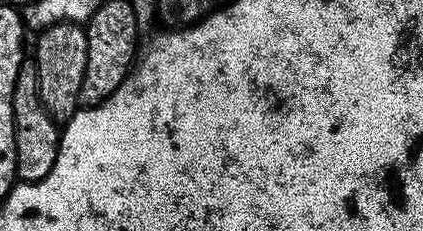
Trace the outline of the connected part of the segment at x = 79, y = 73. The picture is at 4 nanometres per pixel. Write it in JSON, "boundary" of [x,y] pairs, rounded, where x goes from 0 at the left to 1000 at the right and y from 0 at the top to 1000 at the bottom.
{"boundary":[[[135,95],[92,147],[99,152],[76,260],[90,299],[95,433],[123,524],[151,537],[189,468],[189,364],[199,364],[199,294],[208,277],[203,121],[182,95]]]}

